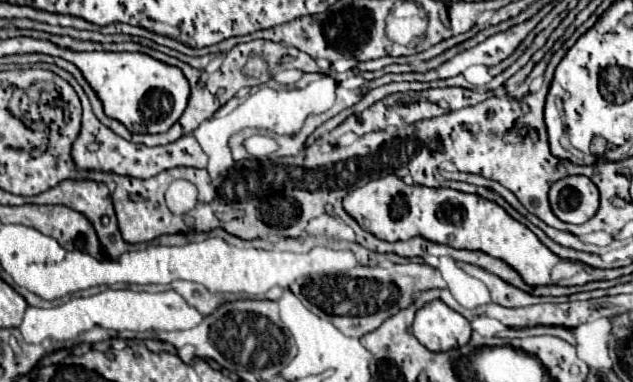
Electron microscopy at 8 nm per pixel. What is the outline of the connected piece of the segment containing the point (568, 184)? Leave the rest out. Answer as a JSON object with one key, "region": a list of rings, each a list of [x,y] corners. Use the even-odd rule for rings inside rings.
{"region":[[[564,177],[550,187],[550,205],[560,221],[586,223],[598,211],[598,189],[588,177]]]}

